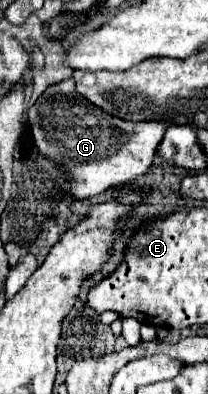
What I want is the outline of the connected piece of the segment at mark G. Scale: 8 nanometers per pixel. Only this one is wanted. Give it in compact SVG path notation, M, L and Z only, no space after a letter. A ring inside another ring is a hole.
M64 79L60 83L50 85L38 97L38 101L28 109L28 125L30 125L32 137L34 137L34 143L38 145L38 149L44 155L52 157L72 177L70 195L74 195L76 199L88 199L88 197L100 195L102 191L106 191L114 185L122 185L122 183L134 181L140 175L144 175L154 159L156 147L162 141L166 127L168 127L168 125L158 125L158 121L132 123L132 121L116 119L114 115L108 115L106 111L102 111L96 105L92 105L90 101L86 101L86 97L82 97L76 91L76 85L72 79Z

